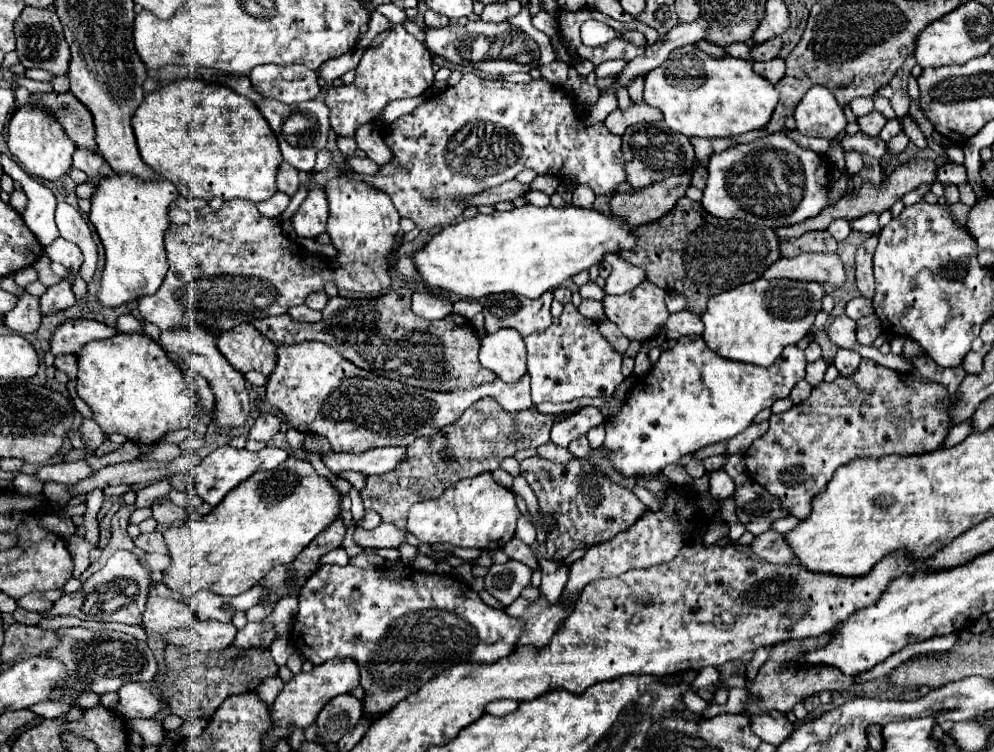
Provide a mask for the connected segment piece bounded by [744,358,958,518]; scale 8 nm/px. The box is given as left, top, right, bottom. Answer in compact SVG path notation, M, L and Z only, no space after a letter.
M862 360L858 370L850 376L838 376L834 382L812 388L808 400L794 404L790 410L782 414L770 416L768 432L758 438L748 452L744 454L744 464L748 476L764 486L772 496L782 500L782 506L792 512L796 518L810 516L812 500L818 492L822 492L834 470L842 464L852 462L858 456L886 456L886 454L922 454L932 452L944 446L944 440L952 428L950 410L958 402L958 394L948 394L948 388L936 384L934 380L906 376L892 368L880 366L874 360Z

